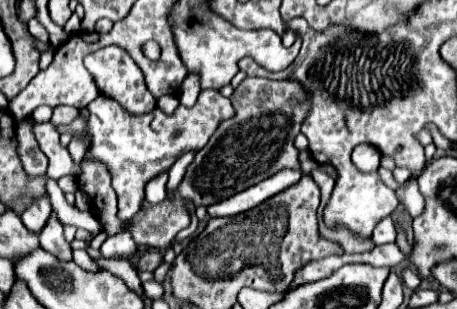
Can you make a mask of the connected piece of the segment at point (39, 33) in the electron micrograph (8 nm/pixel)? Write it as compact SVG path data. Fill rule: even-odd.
M30 20L28 22L28 30L30 30L30 34L36 38L36 40L40 40L40 42L48 42L48 32L46 32L46 28L38 22L38 20Z

